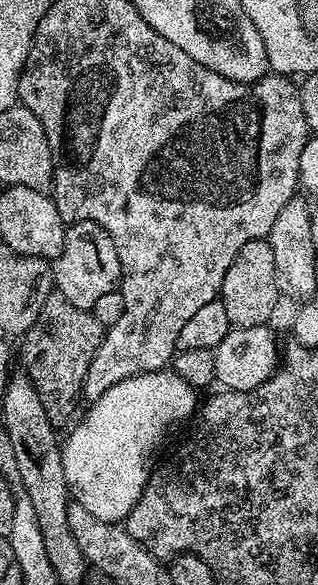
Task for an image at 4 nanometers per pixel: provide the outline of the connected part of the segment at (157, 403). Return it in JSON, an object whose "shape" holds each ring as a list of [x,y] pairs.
{"shape":[[[161,370],[126,378],[91,401],[87,405],[88,413],[68,437],[63,437],[60,449],[71,499],[86,506],[86,510],[102,522],[120,524],[127,521],[152,475],[152,459],[164,435],[179,420],[188,415],[189,419],[197,411],[196,396],[197,389],[174,371]]]}

